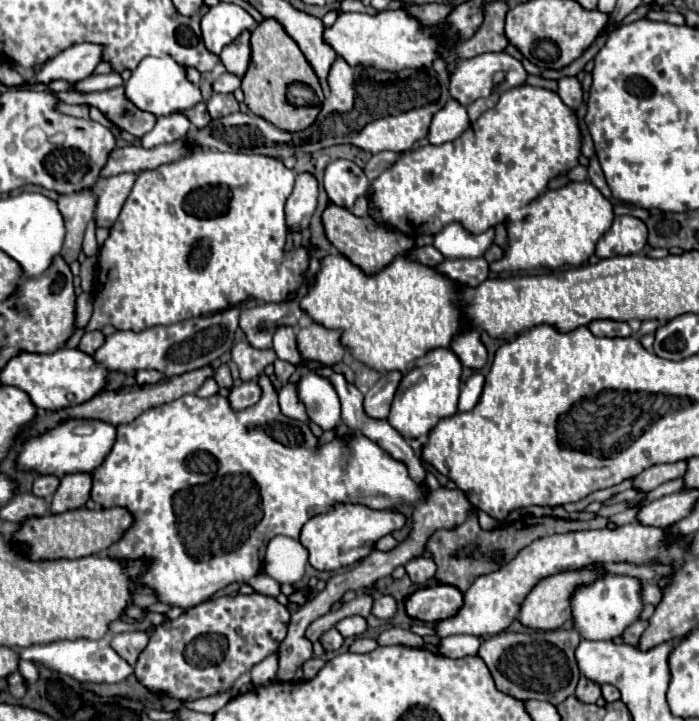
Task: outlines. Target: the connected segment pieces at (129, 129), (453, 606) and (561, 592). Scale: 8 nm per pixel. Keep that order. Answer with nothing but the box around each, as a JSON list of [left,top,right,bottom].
[[60,87,156,137],[404,585,462,623],[520,569,608,629]]

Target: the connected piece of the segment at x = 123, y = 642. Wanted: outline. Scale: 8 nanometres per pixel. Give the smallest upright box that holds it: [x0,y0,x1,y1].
[110,631,148,665]

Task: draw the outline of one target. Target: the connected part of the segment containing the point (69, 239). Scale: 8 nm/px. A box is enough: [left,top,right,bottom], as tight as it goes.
[58,189,96,263]

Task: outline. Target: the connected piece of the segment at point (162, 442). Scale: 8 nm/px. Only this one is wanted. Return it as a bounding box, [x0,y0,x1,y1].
[92,375,428,609]

